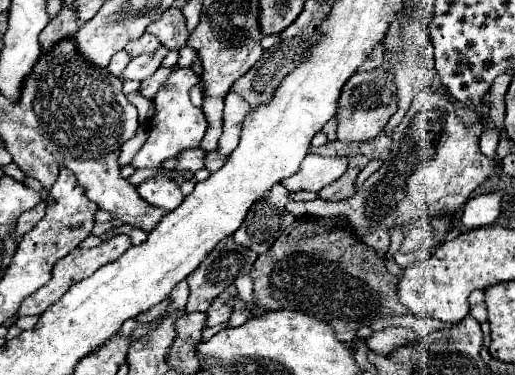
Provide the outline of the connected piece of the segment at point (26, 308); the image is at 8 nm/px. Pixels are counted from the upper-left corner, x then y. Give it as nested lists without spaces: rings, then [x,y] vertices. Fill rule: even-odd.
[[[120,234],[120,236],[114,236],[112,240],[102,242],[100,246],[90,248],[90,250],[86,250],[86,248],[74,248],[68,256],[64,256],[62,260],[58,260],[58,262],[54,264],[52,278],[50,278],[42,288],[38,288],[34,294],[30,294],[30,296],[26,296],[26,298],[22,300],[18,314],[20,314],[20,316],[28,316],[28,314],[42,314],[50,304],[54,304],[54,300],[58,300],[58,298],[64,294],[64,290],[66,290],[66,288],[70,288],[72,284],[76,284],[76,282],[80,282],[80,280],[84,280],[84,278],[92,276],[92,274],[94,274],[98,268],[102,268],[104,264],[114,262],[114,260],[116,260],[116,258],[120,258],[120,256],[122,256],[130,246],[132,246],[132,244],[130,244],[130,238],[128,238],[128,236],[124,236],[124,234]]]

